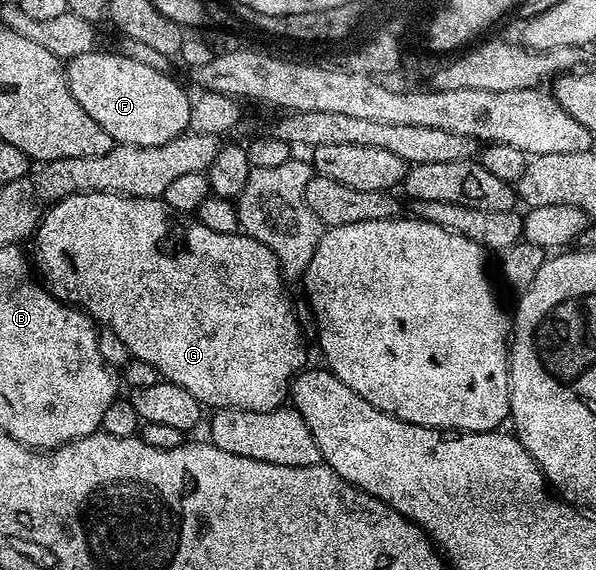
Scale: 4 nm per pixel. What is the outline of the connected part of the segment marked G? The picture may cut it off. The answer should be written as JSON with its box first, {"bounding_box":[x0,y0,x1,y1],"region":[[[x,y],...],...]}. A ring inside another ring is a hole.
{"bounding_box":[36,193,307,413],"region":[[[77,193],[71,197],[66,197],[63,201],[58,201],[50,208],[47,213],[42,216],[42,222],[38,225],[36,230],[36,242],[38,241],[38,261],[42,264],[41,276],[44,278],[45,284],[48,286],[51,293],[58,298],[59,301],[65,301],[79,309],[84,313],[89,313],[91,318],[99,326],[111,329],[115,335],[120,339],[120,343],[124,343],[124,347],[128,347],[131,358],[136,361],[143,361],[144,363],[152,363],[152,367],[156,367],[159,378],[163,381],[171,381],[180,387],[184,387],[184,391],[188,391],[188,395],[192,395],[203,407],[209,407],[211,410],[217,411],[220,409],[243,409],[244,411],[260,411],[267,413],[273,409],[283,408],[282,401],[291,396],[292,386],[296,374],[307,364],[306,361],[306,345],[307,342],[302,336],[300,327],[294,318],[294,310],[292,308],[292,301],[286,298],[286,289],[282,286],[284,283],[284,276],[281,267],[278,265],[277,257],[264,245],[252,237],[246,236],[242,231],[236,233],[229,233],[228,235],[220,235],[220,231],[211,231],[209,227],[204,227],[196,219],[186,219],[181,225],[179,214],[166,206],[166,202],[156,197],[124,197],[121,193]]]}

